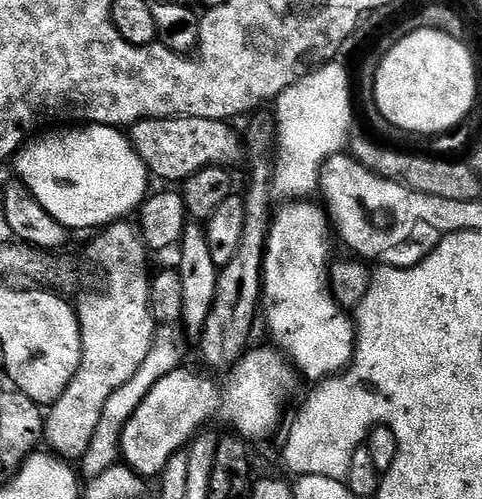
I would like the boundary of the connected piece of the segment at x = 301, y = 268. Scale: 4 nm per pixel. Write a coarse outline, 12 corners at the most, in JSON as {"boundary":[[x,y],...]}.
{"boundary":[[326,209],[274,213],[281,274],[265,322],[309,380],[355,352],[356,321],[331,298]]}

